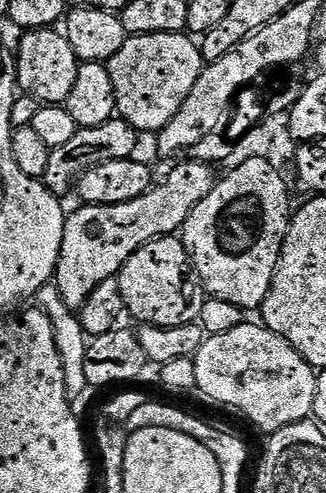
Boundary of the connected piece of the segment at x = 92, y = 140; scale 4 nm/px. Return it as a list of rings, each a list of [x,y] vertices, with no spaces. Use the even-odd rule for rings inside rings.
[[[112,119],[97,127],[80,128],[62,147],[52,149],[49,155],[49,165],[45,167],[45,175],[41,178],[49,192],[56,197],[66,198],[67,192],[74,190],[83,176],[93,167],[101,163],[125,161],[136,156],[135,148],[139,145],[141,134],[128,121]]]

